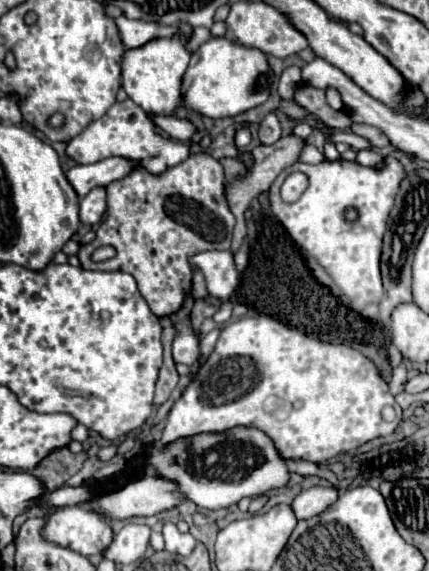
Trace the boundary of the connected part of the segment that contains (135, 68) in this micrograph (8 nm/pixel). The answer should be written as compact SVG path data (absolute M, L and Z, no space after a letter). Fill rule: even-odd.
M182 25L178 37L150 41L150 45L144 45L142 49L126 49L124 51L124 59L122 59L124 91L146 113L170 117L182 105L182 101L184 101L184 93L181 91L182 77L190 63L190 53L184 49L188 35L190 35L190 27Z

